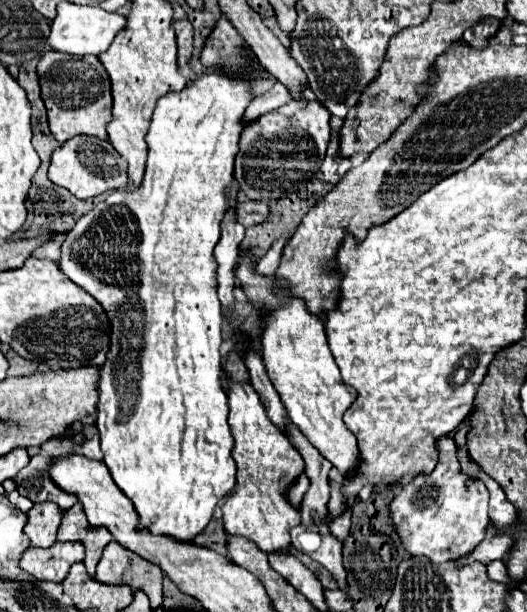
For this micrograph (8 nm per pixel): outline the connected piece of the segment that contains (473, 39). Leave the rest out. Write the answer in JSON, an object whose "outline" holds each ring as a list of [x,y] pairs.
{"outline":[[[487,18],[481,24],[465,30],[463,42],[473,48],[485,48],[485,46],[489,46],[489,38],[493,38],[497,34],[497,30],[499,30],[499,22],[493,18]]]}

